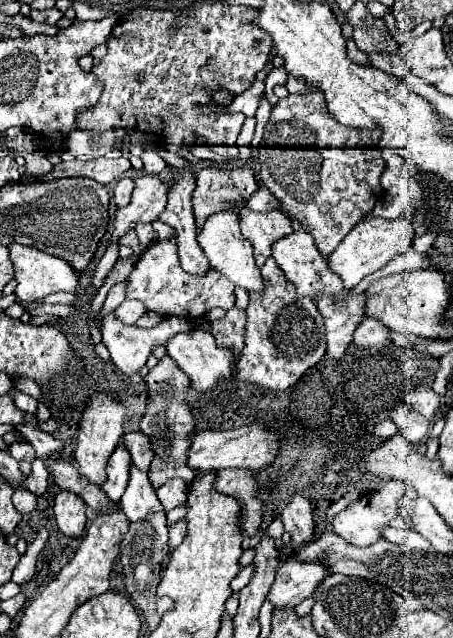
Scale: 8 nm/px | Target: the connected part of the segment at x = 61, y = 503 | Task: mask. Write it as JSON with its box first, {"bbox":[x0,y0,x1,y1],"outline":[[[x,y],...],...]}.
{"bbox":[55,491,87,539],"outline":[[[61,491],[55,497],[55,519],[61,533],[67,533],[71,539],[79,539],[87,525],[85,509],[87,505],[79,495],[71,491]]]}

